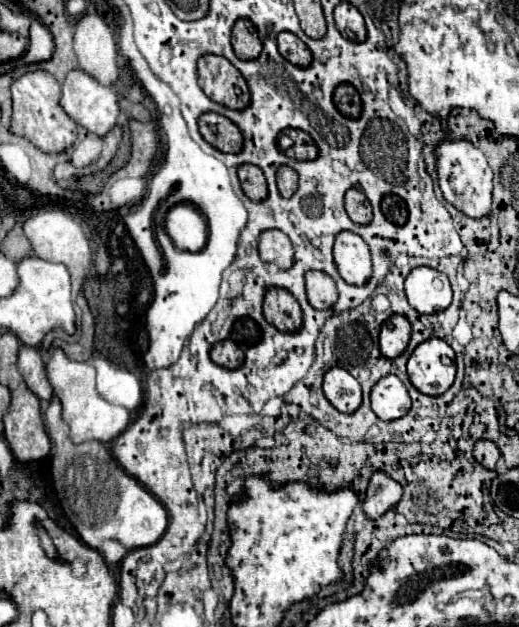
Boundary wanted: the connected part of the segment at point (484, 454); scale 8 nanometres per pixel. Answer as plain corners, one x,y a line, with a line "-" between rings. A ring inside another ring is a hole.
479,440
473,448
473,456
477,458
477,462
481,462
481,466
485,466
487,470
495,470
495,464
497,460
501,458
499,454
499,448
489,442
489,440

